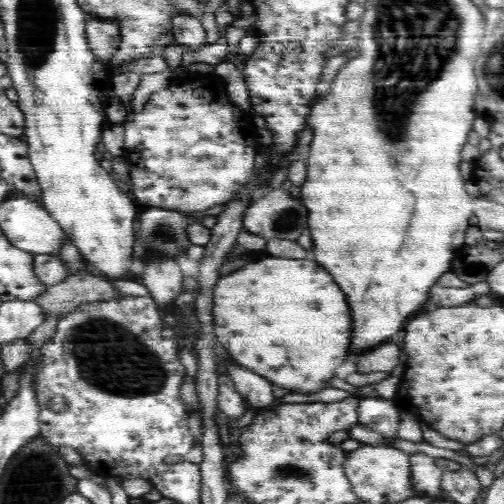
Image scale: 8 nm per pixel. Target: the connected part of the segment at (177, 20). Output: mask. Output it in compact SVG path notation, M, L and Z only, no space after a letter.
M174 13L171 18L172 34L179 44L186 45L187 50L198 50L204 48L206 31L198 17L188 13Z

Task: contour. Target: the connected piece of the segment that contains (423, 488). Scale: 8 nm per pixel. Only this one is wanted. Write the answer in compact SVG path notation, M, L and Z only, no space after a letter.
M419 452L410 455L412 483L416 496L434 496L440 492L444 471L436 465L432 456Z

